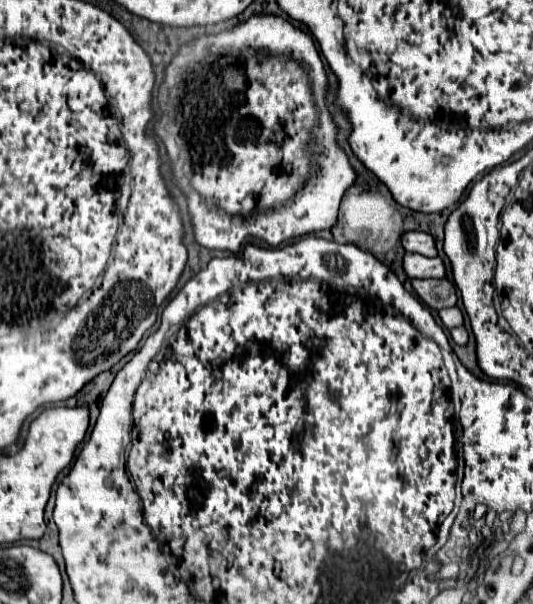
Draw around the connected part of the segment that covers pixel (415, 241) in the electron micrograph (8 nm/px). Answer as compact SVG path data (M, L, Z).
M406 232L402 234L402 246L406 252L416 252L422 256L436 256L434 238L426 232Z

